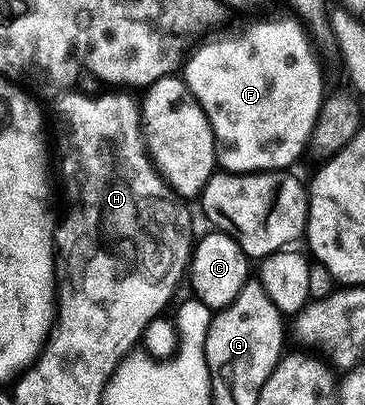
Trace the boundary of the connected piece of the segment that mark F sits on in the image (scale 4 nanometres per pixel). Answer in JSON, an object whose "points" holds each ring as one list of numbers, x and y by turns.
{"points":[[296,18,291,19,265,19,262,23,253,23,246,31,241,31,238,35,225,35,222,39,213,39,210,43,205,43,202,47,197,47,193,51,193,56,186,58,183,63,183,78,185,84,189,86,189,92,197,98,197,104,203,109,207,121,213,130,213,138,217,144,217,158,220,166,227,171,238,173,248,173,250,171,280,171,292,168,292,163,307,151,309,139,312,137,316,127,317,118,320,116,321,103,327,96,325,89,325,75,321,72,321,63,313,56,315,50,311,42,310,34]]}

